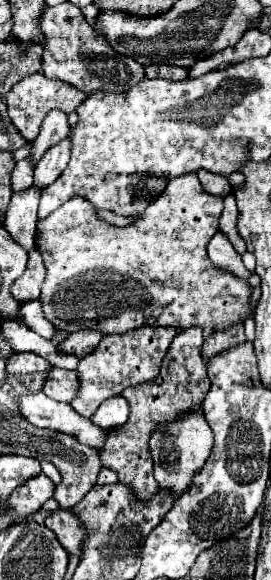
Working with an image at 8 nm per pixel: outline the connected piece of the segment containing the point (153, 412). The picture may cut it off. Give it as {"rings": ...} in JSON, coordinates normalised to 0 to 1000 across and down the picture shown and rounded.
{"rings":[[[690,566],[668,569],[631,597],[616,600],[616,610],[594,628],[594,641],[572,655],[550,655],[542,662],[513,662],[498,669],[469,669],[446,683],[476,693],[483,714],[476,724],[454,734],[395,741],[395,759],[380,772],[365,776],[373,800],[402,810],[424,810],[439,821],[439,831],[454,838],[476,838],[491,852],[513,859],[513,866],[542,866],[572,848],[587,848],[587,838],[565,824],[565,793],[550,776],[550,755],[565,741],[594,731],[646,728],[661,714],[712,707],[734,700],[771,676],[771,655],[756,624],[742,617],[742,593],[749,593],[749,569],[742,566]]]}

